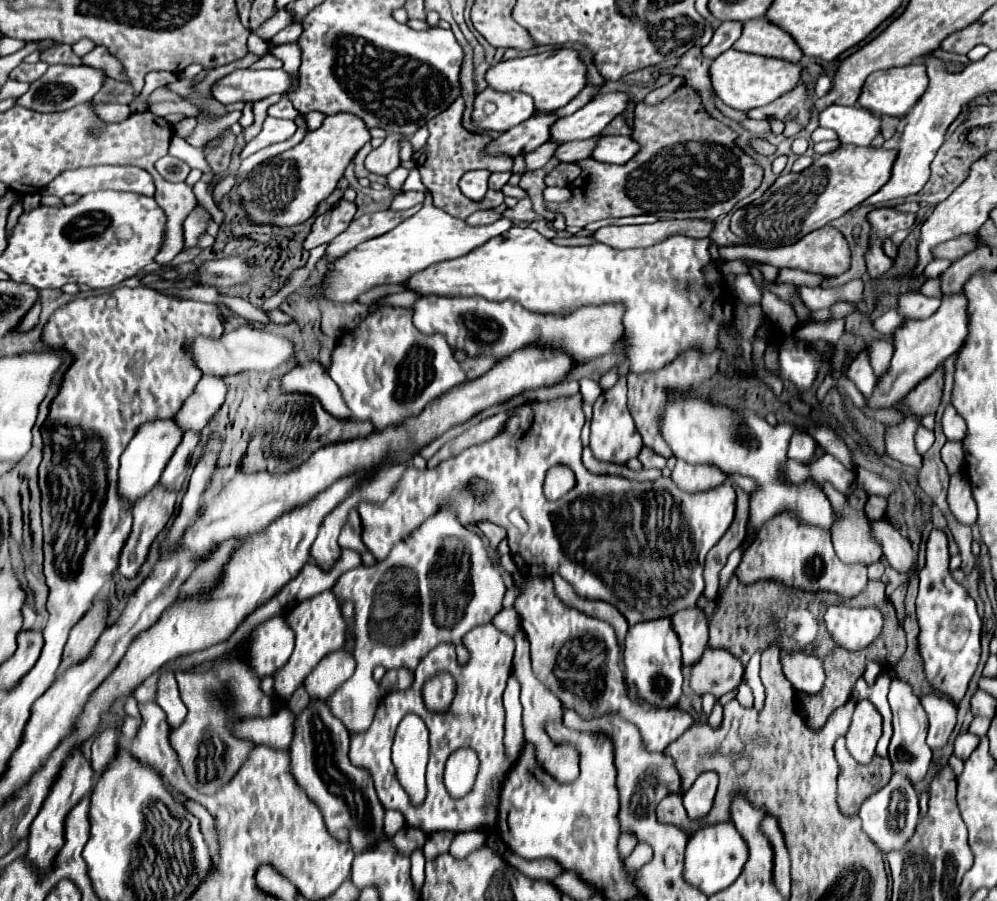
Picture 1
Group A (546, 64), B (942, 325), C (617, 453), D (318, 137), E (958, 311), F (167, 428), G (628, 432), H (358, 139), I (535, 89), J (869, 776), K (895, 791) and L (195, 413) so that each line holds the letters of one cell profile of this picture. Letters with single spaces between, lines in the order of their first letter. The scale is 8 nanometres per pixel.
A I
B E
C G
D H
F
J
K
L

